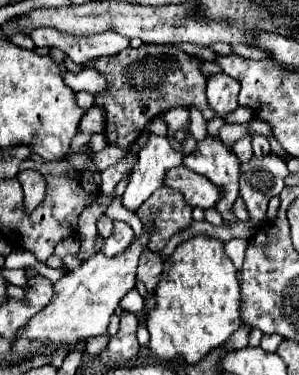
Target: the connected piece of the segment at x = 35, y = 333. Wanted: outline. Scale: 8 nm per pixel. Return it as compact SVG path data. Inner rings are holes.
M142 223L142 233L136 235L130 243L130 247L116 255L106 257L102 253L96 253L88 261L84 261L78 269L70 271L66 277L62 277L54 285L54 297L50 305L40 311L36 317L30 319L30 325L20 331L20 337L16 341L16 353L34 357L38 347L48 347L50 343L62 343L62 345L74 345L82 337L96 337L106 335L110 317L114 309L118 307L120 299L134 287L136 283L136 269L140 255L144 249L148 249L150 235L154 225Z

